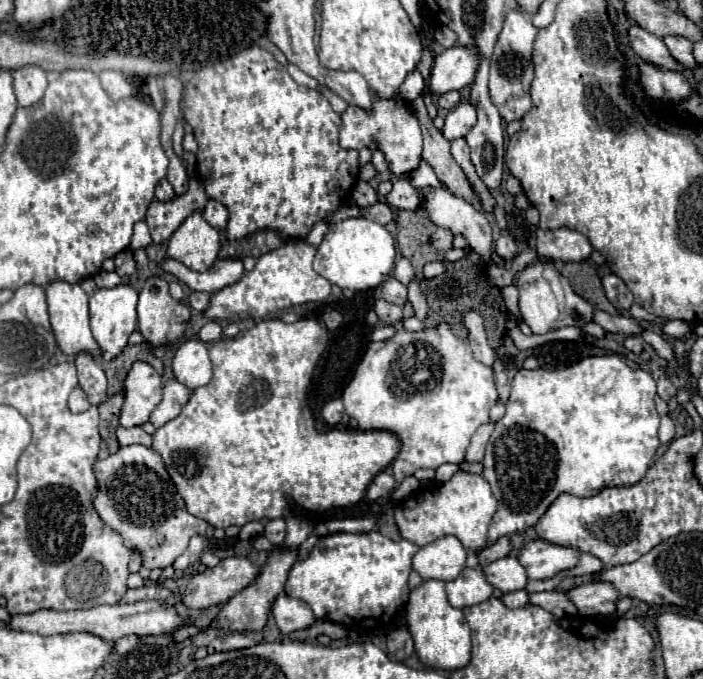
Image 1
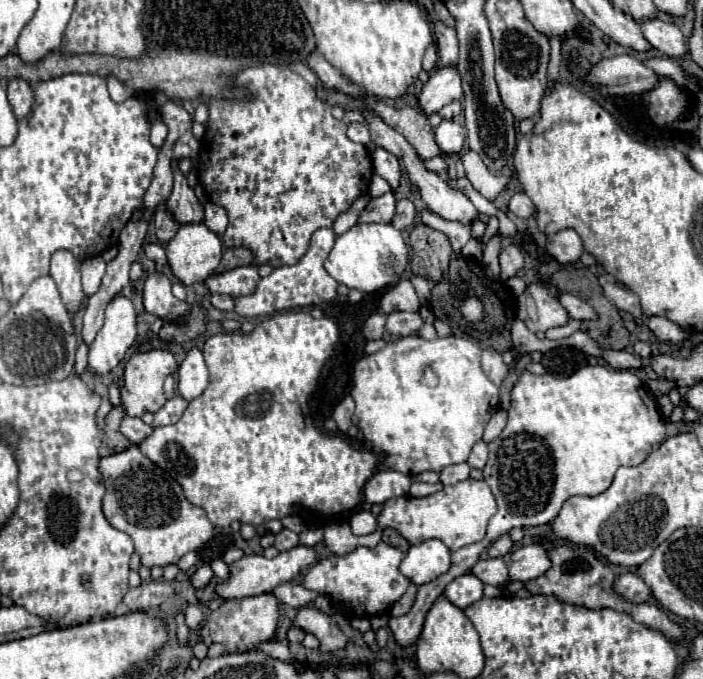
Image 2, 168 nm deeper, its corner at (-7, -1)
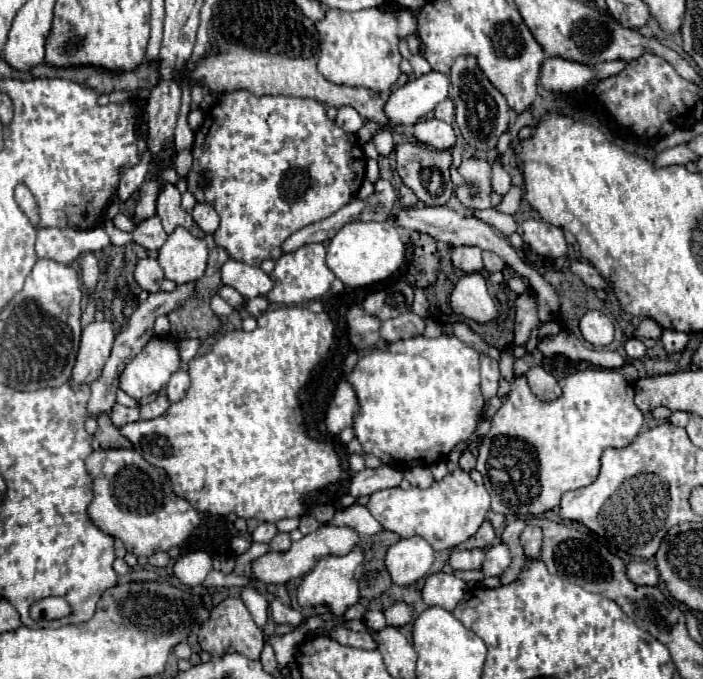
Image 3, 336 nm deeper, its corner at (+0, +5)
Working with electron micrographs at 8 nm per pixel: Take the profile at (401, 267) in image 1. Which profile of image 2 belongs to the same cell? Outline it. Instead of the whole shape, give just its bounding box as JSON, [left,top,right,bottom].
[411,276,431,304]

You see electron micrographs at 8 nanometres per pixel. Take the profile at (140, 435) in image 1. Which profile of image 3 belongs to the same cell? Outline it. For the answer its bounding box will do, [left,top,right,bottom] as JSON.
[110,404,140,428]

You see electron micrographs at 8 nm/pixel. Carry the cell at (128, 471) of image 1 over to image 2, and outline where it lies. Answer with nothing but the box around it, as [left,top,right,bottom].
[99,444,213,568]

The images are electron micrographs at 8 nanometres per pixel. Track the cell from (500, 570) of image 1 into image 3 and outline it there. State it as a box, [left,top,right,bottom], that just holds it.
[448,550,486,570]

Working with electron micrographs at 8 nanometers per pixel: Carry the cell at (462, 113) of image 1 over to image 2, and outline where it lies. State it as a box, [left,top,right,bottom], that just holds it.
[433,120,467,156]

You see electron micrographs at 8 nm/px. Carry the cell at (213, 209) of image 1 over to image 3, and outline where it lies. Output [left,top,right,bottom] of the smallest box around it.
[192,202,220,234]

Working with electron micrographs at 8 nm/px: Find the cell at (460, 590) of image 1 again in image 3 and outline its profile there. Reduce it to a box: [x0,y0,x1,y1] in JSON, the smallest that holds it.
[422,572,466,612]

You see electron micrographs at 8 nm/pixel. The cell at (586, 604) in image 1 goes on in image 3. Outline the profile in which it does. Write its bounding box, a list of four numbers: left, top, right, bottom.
[626,560,658,586]

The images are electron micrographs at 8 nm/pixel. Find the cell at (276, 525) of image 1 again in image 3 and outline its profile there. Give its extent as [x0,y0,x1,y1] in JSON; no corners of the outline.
[270,532,290,552]

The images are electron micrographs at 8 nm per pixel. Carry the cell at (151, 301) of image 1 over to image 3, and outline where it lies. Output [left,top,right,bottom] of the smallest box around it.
[134,258,164,294]

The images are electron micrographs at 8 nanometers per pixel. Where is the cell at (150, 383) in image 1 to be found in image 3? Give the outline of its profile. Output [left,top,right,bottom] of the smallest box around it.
[120,336,180,400]

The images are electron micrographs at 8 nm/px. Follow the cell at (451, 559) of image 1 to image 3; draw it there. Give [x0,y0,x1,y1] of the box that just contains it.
[384,536,436,586]

